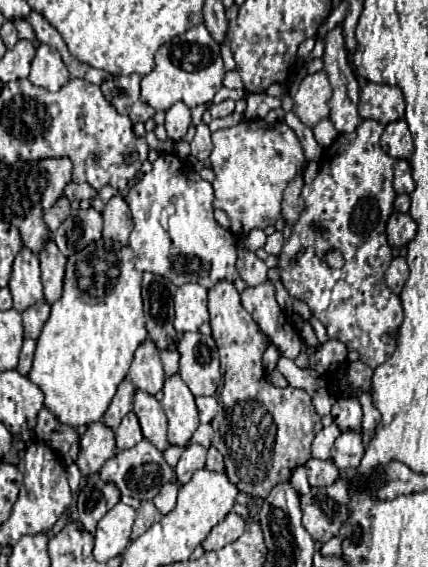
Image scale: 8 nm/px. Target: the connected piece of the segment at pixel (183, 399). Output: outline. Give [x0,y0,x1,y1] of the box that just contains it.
[162,374,198,446]

